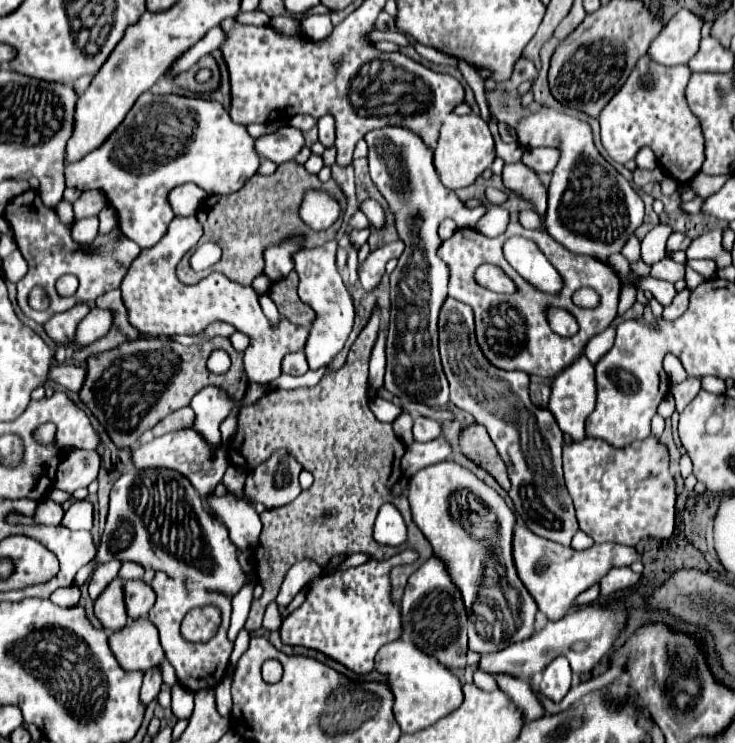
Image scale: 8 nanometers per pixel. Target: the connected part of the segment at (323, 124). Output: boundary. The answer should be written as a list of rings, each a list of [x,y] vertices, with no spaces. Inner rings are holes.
[[[326,115],[318,121],[318,135],[320,135],[320,143],[326,149],[334,145],[334,119],[330,115]]]

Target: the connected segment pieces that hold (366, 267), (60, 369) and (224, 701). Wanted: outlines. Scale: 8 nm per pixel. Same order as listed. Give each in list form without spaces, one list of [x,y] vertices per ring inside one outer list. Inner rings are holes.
[[[400,239],[394,243],[386,243],[386,245],[378,247],[376,251],[372,251],[366,257],[366,261],[360,263],[360,267],[358,267],[358,279],[360,279],[362,287],[366,291],[372,291],[380,283],[386,263],[390,259],[398,259],[402,255],[402,251],[404,251],[404,243]]]
[[[52,365],[48,371],[48,379],[52,379],[54,383],[72,389],[72,391],[80,391],[82,383],[86,377],[86,369],[84,365],[74,367],[74,365]]]
[[[226,677],[218,687],[216,687],[216,709],[222,717],[230,717],[232,709],[232,697],[230,697],[230,677]]]

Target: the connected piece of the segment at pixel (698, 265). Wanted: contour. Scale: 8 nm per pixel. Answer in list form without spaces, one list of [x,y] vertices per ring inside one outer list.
[[[706,259],[706,261],[688,261],[688,265],[698,271],[704,279],[714,279],[716,277],[716,261],[714,259]]]

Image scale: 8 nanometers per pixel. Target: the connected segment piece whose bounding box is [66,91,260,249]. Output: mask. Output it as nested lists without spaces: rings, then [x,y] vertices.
[[[150,91],[140,95],[138,101],[134,103],[134,107],[130,109],[130,113],[126,115],[126,119],[120,123],[120,127],[116,127],[116,131],[106,139],[104,145],[100,145],[96,151],[90,151],[84,159],[76,161],[76,163],[70,163],[66,165],[66,185],[68,187],[76,187],[76,189],[84,192],[87,190],[97,189],[104,192],[106,199],[118,213],[118,227],[122,229],[122,233],[126,233],[132,241],[136,241],[142,249],[148,249],[148,247],[154,247],[168,231],[168,223],[174,219],[174,211],[172,207],[168,207],[168,193],[178,187],[178,185],[184,185],[184,183],[194,183],[200,188],[204,189],[208,196],[212,195],[228,195],[232,191],[240,191],[240,187],[244,187],[244,183],[258,171],[258,163],[260,163],[260,155],[258,151],[254,149],[254,139],[250,137],[250,133],[246,131],[244,125],[238,125],[230,119],[228,111],[214,99],[198,99],[198,97],[186,97],[179,94],[170,95],[152,95]]]

